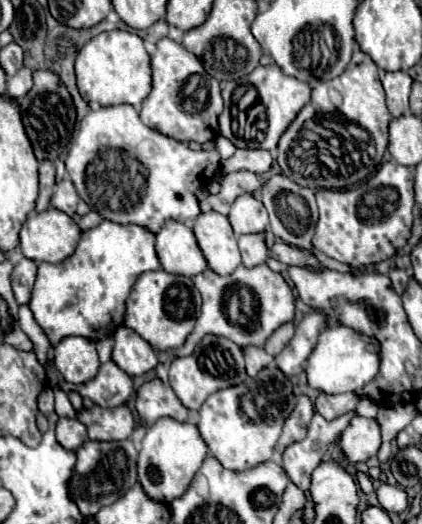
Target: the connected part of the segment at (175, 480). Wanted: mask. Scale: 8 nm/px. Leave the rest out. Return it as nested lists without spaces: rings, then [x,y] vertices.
[[[159,419],[153,427],[147,427],[143,437],[143,447],[137,457],[139,483],[145,493],[159,503],[169,505],[173,499],[181,497],[191,485],[195,473],[207,457],[205,441],[193,423],[177,423],[175,419]]]

